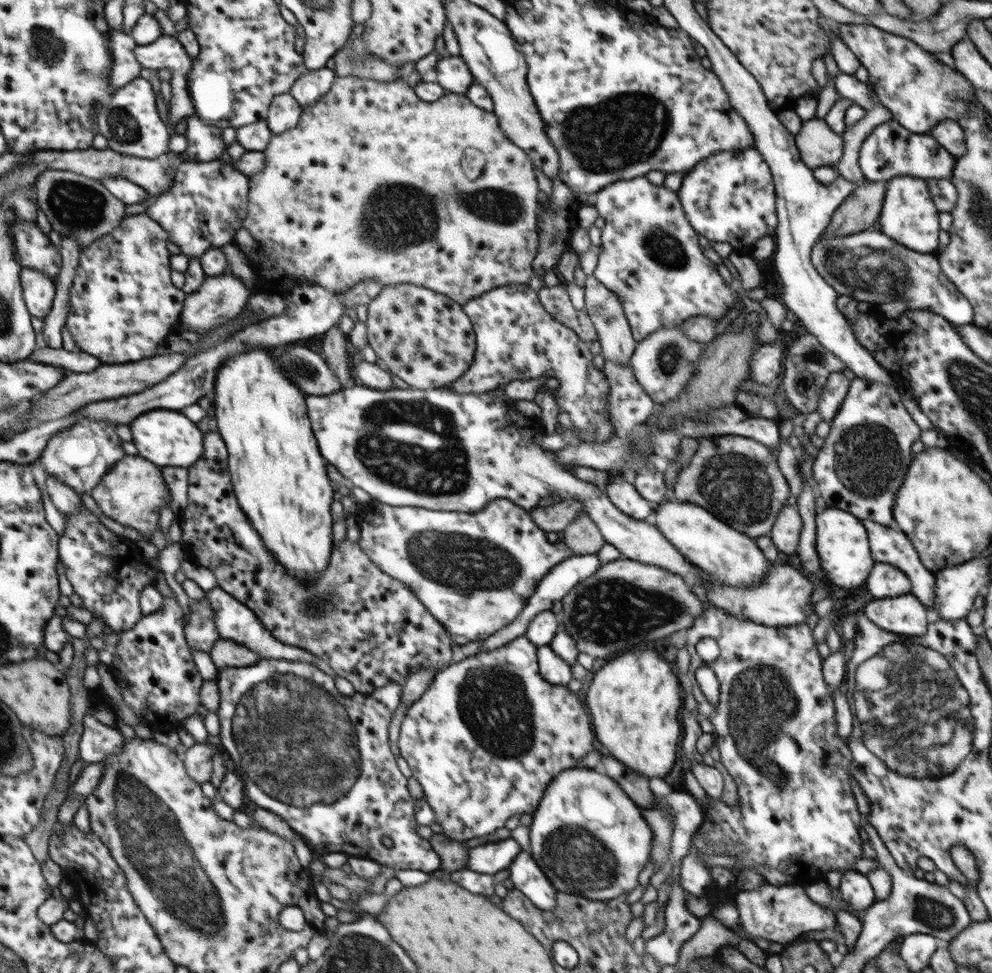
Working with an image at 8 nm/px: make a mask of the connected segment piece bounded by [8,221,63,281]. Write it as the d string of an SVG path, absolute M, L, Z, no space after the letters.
M36 221L14 223L8 228L8 235L14 241L20 266L31 268L55 280L63 269L60 248L52 245Z

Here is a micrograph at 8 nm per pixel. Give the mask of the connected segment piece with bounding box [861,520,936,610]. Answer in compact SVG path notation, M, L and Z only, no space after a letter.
M861 520L868 533L871 555L875 562L885 562L902 570L909 578L912 585L911 593L918 597L927 610L932 609L935 598L936 577L935 573L929 571L922 563L919 554L916 552L912 541L907 538L907 534L902 531L894 530L887 526L882 526L872 520Z

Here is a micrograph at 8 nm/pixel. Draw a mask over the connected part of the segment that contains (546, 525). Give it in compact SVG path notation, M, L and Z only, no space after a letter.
M572 500L569 503L554 502L547 507L537 505L529 511L529 515L542 530L557 533L574 522L577 513L583 511L586 512L585 506L580 501Z

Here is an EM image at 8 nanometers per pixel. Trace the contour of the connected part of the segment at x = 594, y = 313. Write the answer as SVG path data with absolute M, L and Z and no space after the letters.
M594 275L586 277L583 288L585 290L584 311L594 322L594 328L598 332L598 341L602 346L601 355L606 361L610 361L614 365L630 366L637 343L633 338L619 297L607 286L604 286Z

